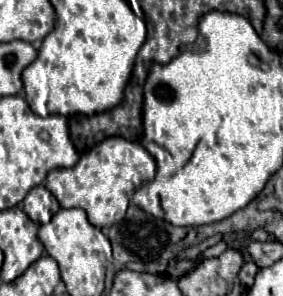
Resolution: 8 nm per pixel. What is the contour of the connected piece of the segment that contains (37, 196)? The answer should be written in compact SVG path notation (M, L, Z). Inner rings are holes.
M38 185L26 195L26 199L22 201L22 209L28 213L32 221L44 225L52 219L52 215L60 209L60 205L44 185Z

